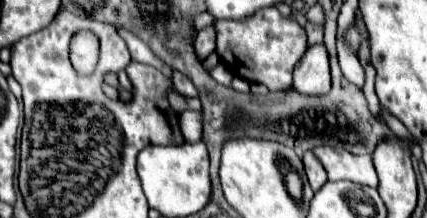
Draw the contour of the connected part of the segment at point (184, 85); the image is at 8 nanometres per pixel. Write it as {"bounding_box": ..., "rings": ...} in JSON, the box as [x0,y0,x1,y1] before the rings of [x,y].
{"bounding_box":[173,72,197,96],"rings":[[[173,72],[173,86],[183,96],[197,96],[197,90],[195,90],[193,82],[187,76],[183,76],[181,72]]]}

